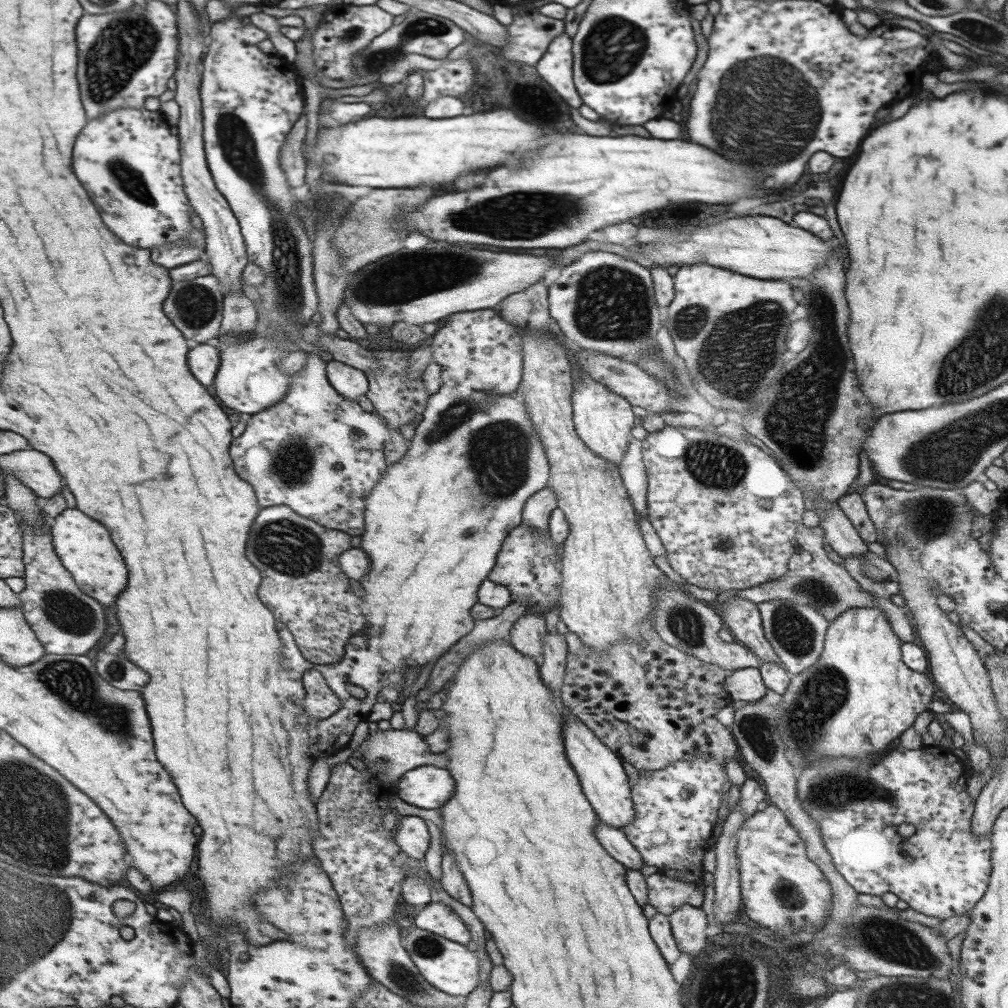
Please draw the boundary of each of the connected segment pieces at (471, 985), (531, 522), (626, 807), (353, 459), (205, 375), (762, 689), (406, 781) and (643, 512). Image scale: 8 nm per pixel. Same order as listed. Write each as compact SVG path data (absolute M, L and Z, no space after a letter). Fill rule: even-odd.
M421 928L415 929L402 939L402 944L412 955L421 975L434 985L434 988L450 996L467 997L478 986L478 980L481 980L481 964L478 964L476 952L467 945Z
M547 486L544 490L533 494L522 511L522 525L530 526L539 533L549 530L551 512L558 506L556 493Z
M572 713L565 718L562 737L568 762L576 771L582 792L601 823L622 829L634 822L636 811L631 799L631 783L622 767L622 758L604 746L602 740Z
M315 351L310 354L308 364L296 373L289 395L278 405L270 407L262 414L256 414L246 434L236 438L234 460L238 464L238 472L242 472L242 476L246 476L246 480L250 480L254 488L258 488L257 495L265 508L288 505L295 508L299 515L317 520L328 528L347 532L351 537L361 536L365 531L366 499L385 476L388 466L384 462L382 448L340 446L346 444L346 440L340 438L336 428L332 430L332 424L338 424L338 420L342 420L342 428L346 428L348 422L364 422L370 418L366 416L366 412L362 412L358 401L350 400L338 392L329 379L329 362Z
M199 343L198 348L190 352L190 368L194 368L194 374L206 386L212 386L216 382L221 366L222 353L216 346Z
M758 668L740 669L728 678L725 689L733 701L742 700L754 703L766 696L768 688L764 685Z
M424 765L401 776L397 794L417 808L440 809L453 798L456 788L457 783L448 768Z
M635 440L626 451L626 456L618 464L622 476L622 484L626 485L633 497L634 508L640 516L647 516L647 486L648 478L643 461L643 448L640 440Z

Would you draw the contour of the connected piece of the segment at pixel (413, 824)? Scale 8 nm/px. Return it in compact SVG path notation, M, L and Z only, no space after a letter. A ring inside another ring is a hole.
M404 816L398 821L394 832L395 843L411 858L424 860L430 844L430 832L424 819Z

